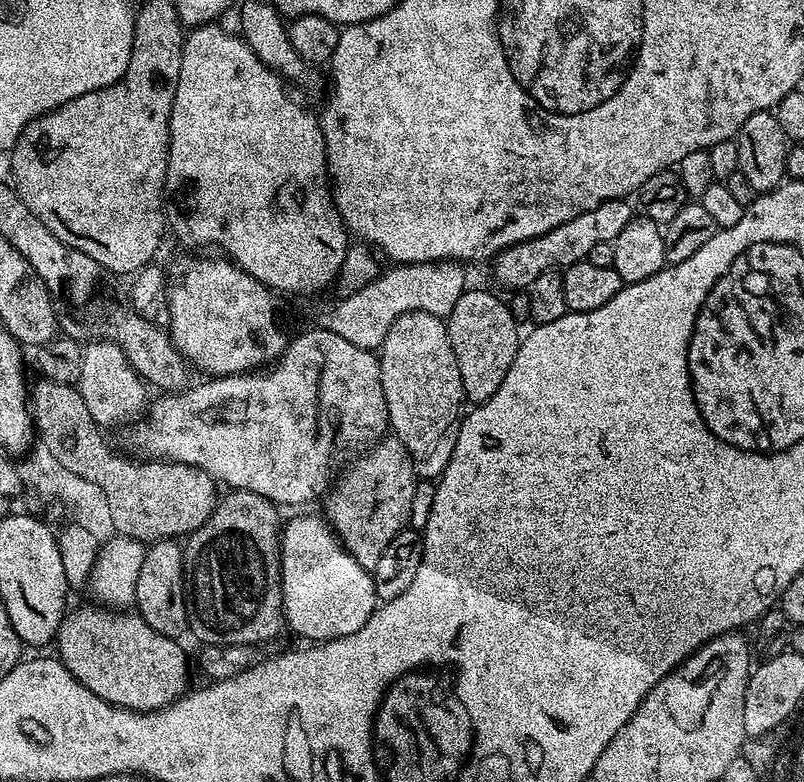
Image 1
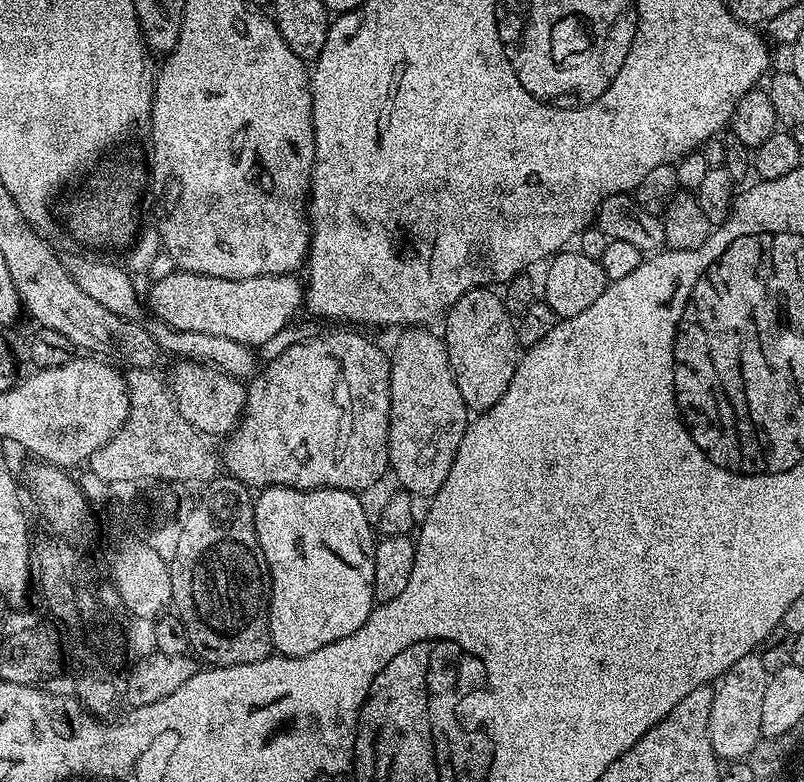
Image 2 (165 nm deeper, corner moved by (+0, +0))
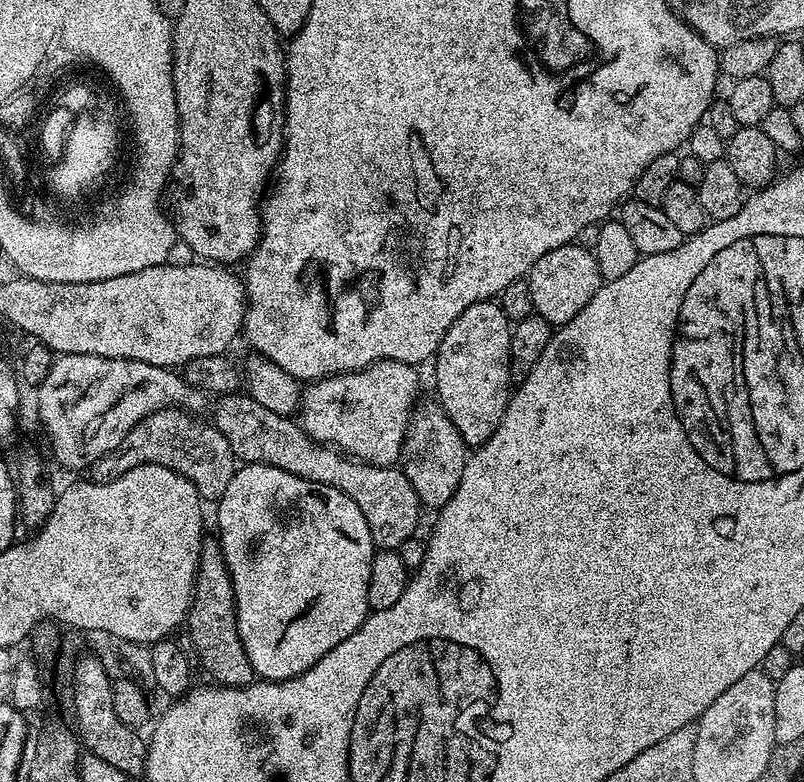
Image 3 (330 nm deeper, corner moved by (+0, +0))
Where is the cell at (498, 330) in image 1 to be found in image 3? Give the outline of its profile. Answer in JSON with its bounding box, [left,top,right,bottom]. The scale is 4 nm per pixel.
[435,300,514,449]

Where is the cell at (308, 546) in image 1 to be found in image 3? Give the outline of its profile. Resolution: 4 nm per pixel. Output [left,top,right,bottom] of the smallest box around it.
[215,464,374,680]

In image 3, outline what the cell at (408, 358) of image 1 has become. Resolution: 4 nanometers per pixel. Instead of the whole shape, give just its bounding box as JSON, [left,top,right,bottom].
[400,400,468,508]

